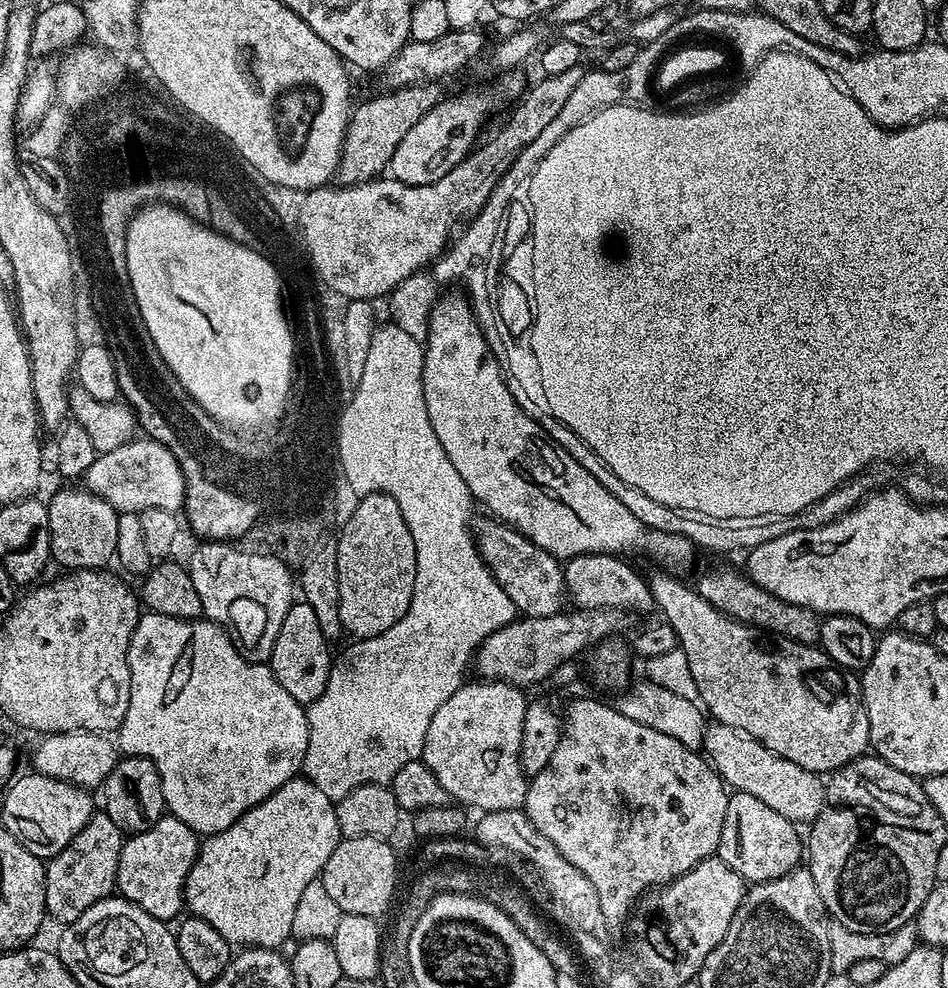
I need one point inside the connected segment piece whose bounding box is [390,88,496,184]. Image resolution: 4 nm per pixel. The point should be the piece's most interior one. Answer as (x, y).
(444, 135)

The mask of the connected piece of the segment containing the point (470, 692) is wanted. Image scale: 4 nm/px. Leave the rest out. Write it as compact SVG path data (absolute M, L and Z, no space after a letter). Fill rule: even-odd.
M481 679L480 684L465 682L460 685L430 718L430 730L426 730L423 762L426 767L442 782L442 790L457 805L465 809L480 808L481 813L498 810L523 809L524 799L528 793L529 781L520 768L520 751L522 750L522 722L526 722L526 710L529 701L519 687L507 684L504 680Z

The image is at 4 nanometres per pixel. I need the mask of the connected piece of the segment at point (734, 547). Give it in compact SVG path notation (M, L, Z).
M538 410L534 415L552 441L562 446L562 450L566 450L566 454L570 454L570 458L574 458L578 466L586 466L586 470L590 470L590 474L594 474L594 478L598 478L598 482L602 482L602 486L606 486L606 490L610 490L610 494L614 494L614 498L618 498L618 502L622 502L622 506L626 506L626 510L630 510L630 514L638 518L638 522L650 526L652 530L662 530L666 534L682 534L700 550L704 548L717 548L720 552L736 552L739 548L751 550L762 546L762 542L782 538L782 534L790 534L794 530L810 530L818 526L826 526L830 522L839 520L840 516L849 512L851 508L855 508L870 492L867 475L857 474L834 490L830 490L830 494L818 498L818 502L794 514L762 514L762 518L710 518L710 514L662 506L662 502L654 502L654 498L642 494L642 490L634 490L626 486L626 482L622 482L622 478L618 478L618 474L614 474L614 470L610 470L610 466L606 466L606 462L602 462L602 458L598 458L598 454L594 454L594 450L590 450L590 446L586 446L586 442L582 442L578 434L574 434L574 430L570 430L570 426L556 424L556 420L552 420L552 416L548 416L548 412L542 410Z

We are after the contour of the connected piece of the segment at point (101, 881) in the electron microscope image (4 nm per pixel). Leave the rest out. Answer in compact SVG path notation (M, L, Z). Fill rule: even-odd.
M93 811L92 817L86 822L86 826L82 826L82 830L78 830L78 834L74 834L72 841L57 856L47 861L44 881L46 882L47 915L51 919L53 916L60 923L60 926L73 924L75 920L82 918L82 914L86 914L86 910L90 910L90 906L94 906L94 902L106 900L116 892L118 858L122 854L125 839L125 833L121 832L118 826L114 826L114 821L104 811Z

